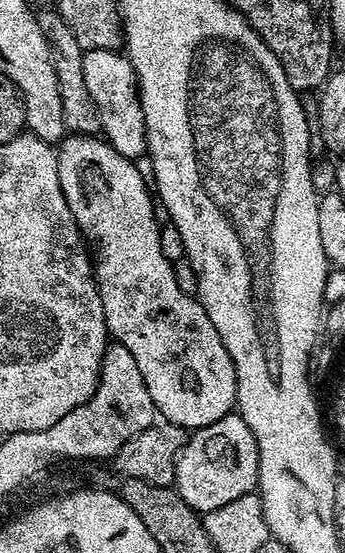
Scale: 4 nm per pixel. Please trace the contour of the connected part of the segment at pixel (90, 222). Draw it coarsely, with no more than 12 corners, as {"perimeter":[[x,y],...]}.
{"perimeter":[[58,144],[107,334],[156,412],[232,414],[235,363],[161,253],[140,164]]}

